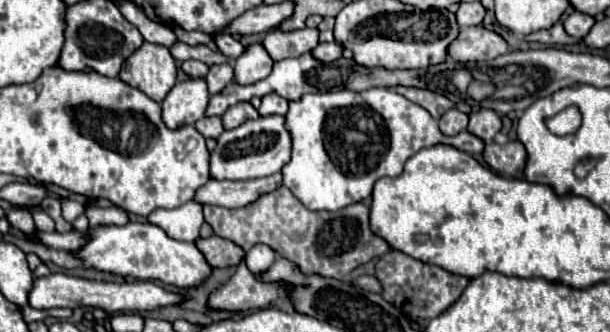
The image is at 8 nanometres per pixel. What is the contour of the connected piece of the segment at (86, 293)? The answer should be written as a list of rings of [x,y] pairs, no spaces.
[[[50,274],[44,278],[34,278],[34,288],[30,294],[30,306],[38,310],[50,310],[50,308],[78,308],[78,306],[94,306],[104,310],[106,314],[126,314],[126,312],[146,312],[156,310],[164,306],[178,306],[184,302],[182,294],[174,294],[164,290],[162,286],[154,282],[94,282],[84,278],[74,278],[66,274]]]

